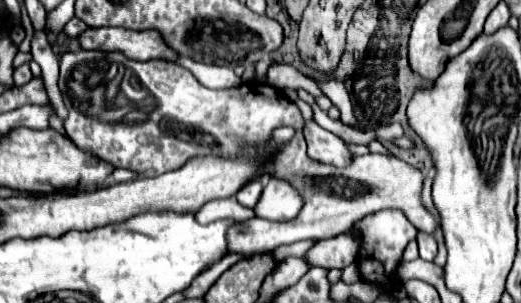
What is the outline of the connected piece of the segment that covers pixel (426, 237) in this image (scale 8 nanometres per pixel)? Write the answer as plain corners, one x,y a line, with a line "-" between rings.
419,232
417,234
417,242
419,242
421,258
431,262
437,256
437,240
431,234
427,234
427,232

